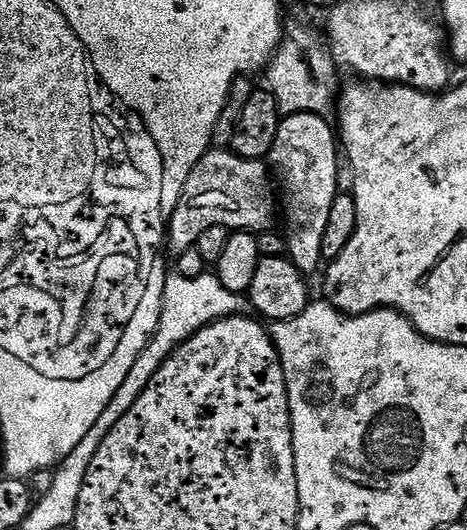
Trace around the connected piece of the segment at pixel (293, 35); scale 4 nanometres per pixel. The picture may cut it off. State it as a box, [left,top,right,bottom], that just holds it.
[265,16,340,117]

